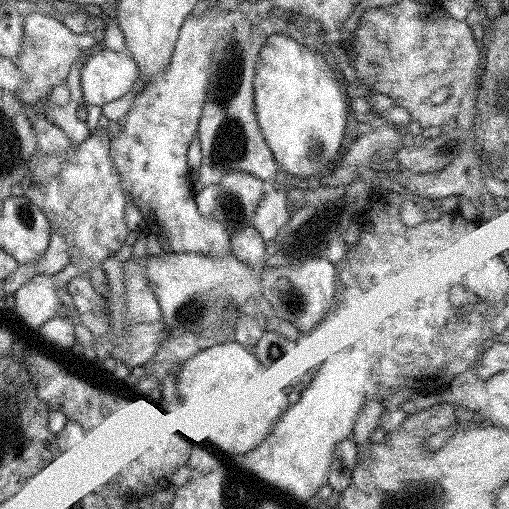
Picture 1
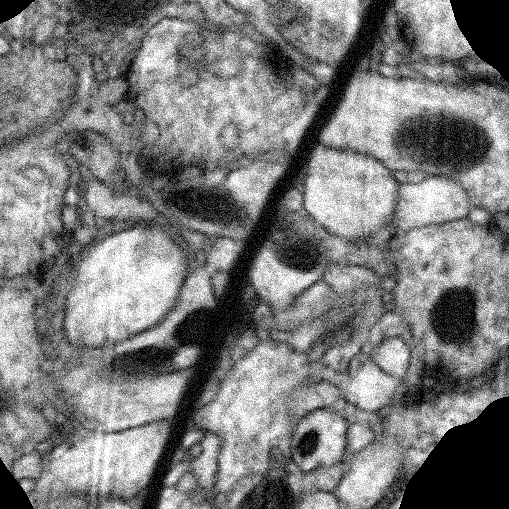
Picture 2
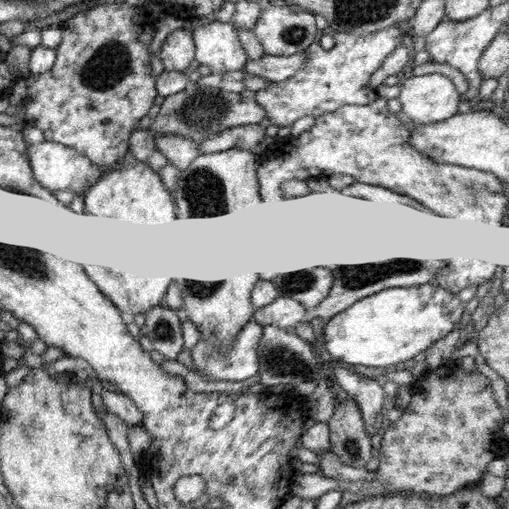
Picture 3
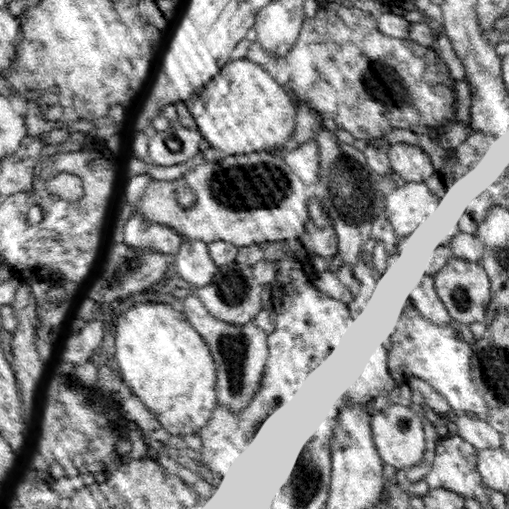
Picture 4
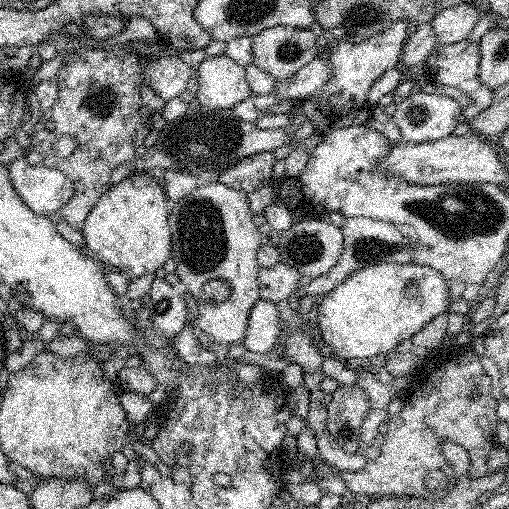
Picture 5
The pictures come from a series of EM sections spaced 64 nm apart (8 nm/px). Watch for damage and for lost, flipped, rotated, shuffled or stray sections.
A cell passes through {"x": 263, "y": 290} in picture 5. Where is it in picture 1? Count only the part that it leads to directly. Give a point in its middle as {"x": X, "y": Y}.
{"x": 273, "y": 212}

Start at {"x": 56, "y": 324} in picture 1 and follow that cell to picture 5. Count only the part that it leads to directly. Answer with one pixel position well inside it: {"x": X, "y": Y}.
{"x": 167, "y": 77}

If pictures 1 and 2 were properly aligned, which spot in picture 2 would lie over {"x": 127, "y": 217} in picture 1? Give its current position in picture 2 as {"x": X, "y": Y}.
{"x": 250, "y": 348}

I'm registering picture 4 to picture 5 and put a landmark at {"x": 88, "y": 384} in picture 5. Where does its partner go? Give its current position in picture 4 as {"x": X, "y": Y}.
{"x": 128, "y": 81}

